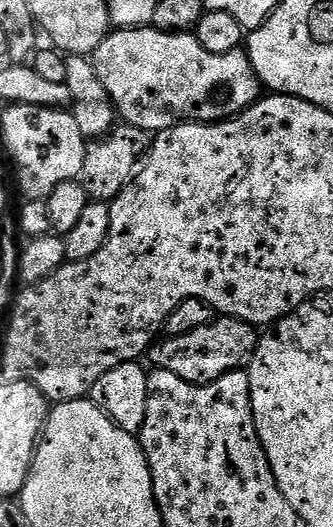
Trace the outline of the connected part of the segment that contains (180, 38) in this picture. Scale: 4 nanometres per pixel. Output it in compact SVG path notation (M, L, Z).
M117 28L107 35L103 44L99 44L91 61L118 115L128 125L150 132L170 130L183 122L223 122L236 118L263 94L261 82L244 49L226 54L207 52L192 33L164 34L156 28Z

